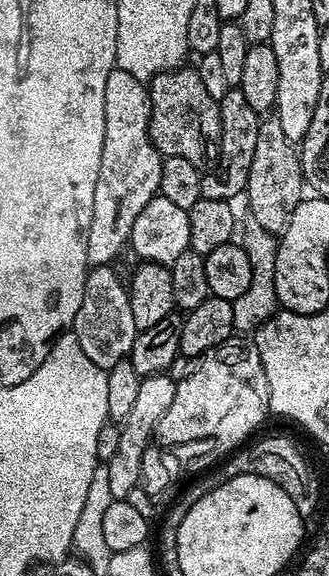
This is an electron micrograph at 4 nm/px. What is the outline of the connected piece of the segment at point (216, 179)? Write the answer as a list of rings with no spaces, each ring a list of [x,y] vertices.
[[[231,87],[224,95],[224,99],[218,102],[220,111],[220,147],[218,148],[218,159],[209,171],[202,173],[200,191],[204,199],[220,199],[221,201],[233,202],[234,197],[241,198],[246,192],[248,183],[248,171],[252,168],[252,158],[256,152],[256,139],[260,135],[260,115],[252,111],[252,106],[244,100],[244,91],[237,87]]]

